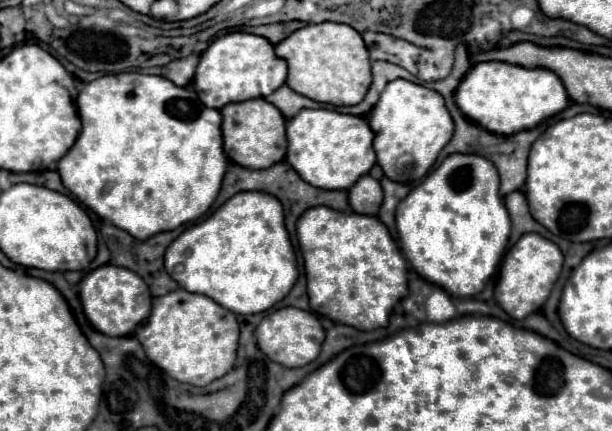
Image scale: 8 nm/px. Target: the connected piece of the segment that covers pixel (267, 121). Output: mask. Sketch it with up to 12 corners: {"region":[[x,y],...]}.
{"region":[[265,98],[227,104],[225,154],[245,168],[285,158],[283,114]]}

